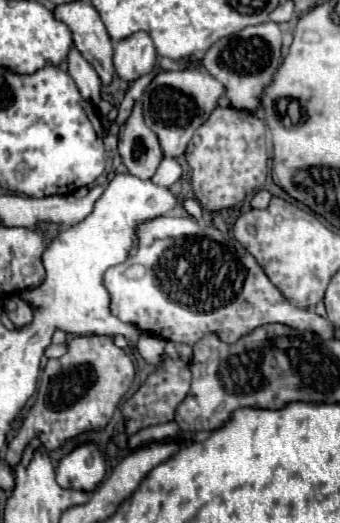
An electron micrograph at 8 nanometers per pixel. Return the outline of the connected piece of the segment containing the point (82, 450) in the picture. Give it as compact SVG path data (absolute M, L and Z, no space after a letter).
M80 446L60 460L56 466L56 480L64 488L92 492L104 478L106 468L96 446Z

